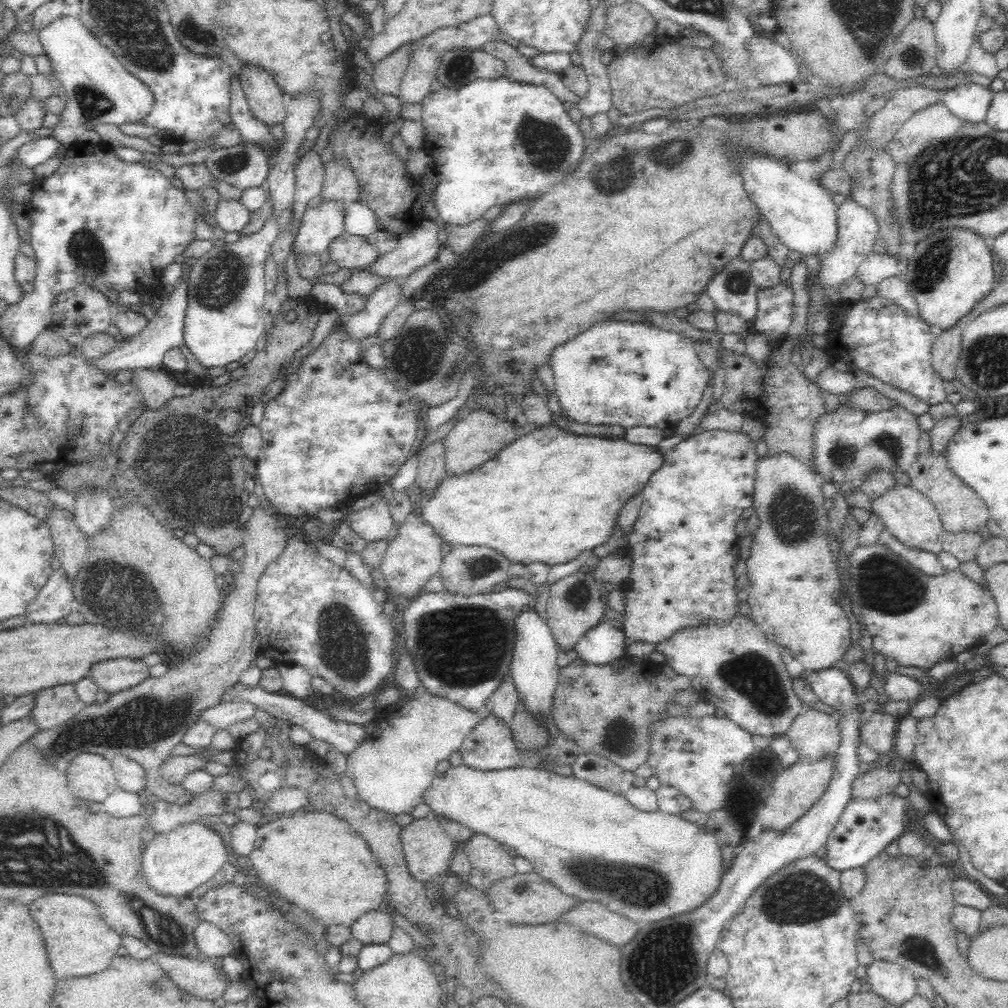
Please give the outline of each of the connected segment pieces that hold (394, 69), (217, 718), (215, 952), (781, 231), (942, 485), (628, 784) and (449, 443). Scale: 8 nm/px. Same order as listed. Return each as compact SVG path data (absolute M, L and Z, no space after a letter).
M410 43L402 45L374 65L371 79L378 92L399 95L402 78L410 62L410 52L412 52Z
M248 701L224 702L214 708L210 708L208 712L202 712L198 722L208 721L208 723L215 724L219 730L222 730L226 726L230 726L230 724L254 719L256 709L258 707Z
M201 920L196 925L195 941L200 953L208 958L225 957L233 952L228 935L208 921Z
M758 155L754 157L742 157L740 174L743 176L743 183L748 197L756 203L761 216L774 229L774 235L781 244L786 245L789 250L796 250L805 256L828 256L833 246L838 242L837 207L833 202L833 196L827 189L814 180L807 180L803 175L796 174L788 169L787 165L774 159Z
M930 430L921 432L919 454L920 456L910 465L906 473L910 477L912 486L932 501L944 525L944 530L964 532L964 530L980 530L982 526L985 526L990 519L988 505L949 467L947 448L933 450Z
M582 752L578 758L576 758L576 762L571 764L571 768L574 777L587 780L590 784L594 784L604 790L622 795L633 787L632 782L634 782L634 777L636 775L634 771L626 770L620 765L614 764L614 762L608 760L608 758L594 753Z
M476 409L471 411L467 417L458 420L453 429L442 439L445 456L444 470L448 478L468 474L474 468L482 466L484 462L490 461L500 450L517 439L519 435L515 430L516 427L506 418L500 418L488 410Z

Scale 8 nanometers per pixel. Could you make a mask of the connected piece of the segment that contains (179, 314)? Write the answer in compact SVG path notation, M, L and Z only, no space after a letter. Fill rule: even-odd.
M182 278L174 285L174 290L170 294L162 295L162 304L158 306L158 312L154 318L147 322L145 328L135 336L124 339L124 342L118 342L116 347L104 356L88 359L90 367L106 375L115 376L120 370L134 370L150 368L159 368L163 361L163 356L172 348L181 347L183 343L183 324L185 321L185 312L187 309L188 285L190 280Z

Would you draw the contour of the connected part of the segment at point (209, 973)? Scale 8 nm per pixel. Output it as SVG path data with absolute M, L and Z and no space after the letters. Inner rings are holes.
M171 952L153 953L149 960L156 962L178 988L196 998L222 998L227 982L231 981L222 969L215 967L213 960L198 961Z

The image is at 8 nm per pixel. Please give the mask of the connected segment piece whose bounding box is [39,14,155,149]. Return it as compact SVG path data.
M62 15L39 32L39 41L51 60L52 71L56 73L67 93L65 109L59 114L60 121L52 127L51 135L61 142L63 149L78 141L78 135L87 124L126 124L126 122L143 122L154 106L154 93L147 84L134 76L116 58L116 55L86 28L78 16Z

